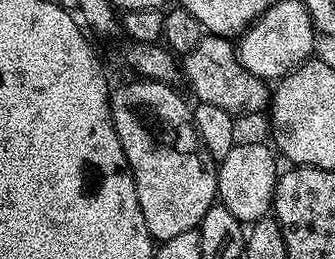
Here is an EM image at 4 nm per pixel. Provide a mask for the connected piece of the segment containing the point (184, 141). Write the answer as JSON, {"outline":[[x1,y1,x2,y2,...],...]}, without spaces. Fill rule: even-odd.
{"outline":[[133,80,135,81,127,81,110,90,111,118,117,139,121,139,121,147,127,156,127,166,135,180,137,203,141,207,141,215,145,215,145,227,149,227,156,242,162,243,173,239,173,235,195,229,202,221,205,211,216,204,219,192,217,161,209,156,206,147,199,140,199,132,193,124,192,106,183,102,178,88,160,81]]}

